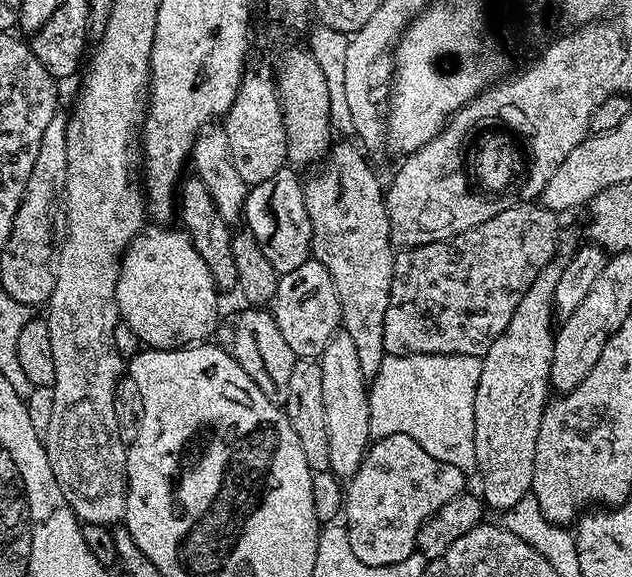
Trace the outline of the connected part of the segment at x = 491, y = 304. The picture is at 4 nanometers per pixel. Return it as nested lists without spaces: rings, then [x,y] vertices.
[[[523,202],[517,206],[509,206],[507,210],[500,211],[492,220],[484,220],[484,224],[476,224],[476,228],[468,228],[468,232],[460,232],[456,237],[443,242],[433,242],[423,246],[402,248],[395,253],[392,284],[388,296],[388,312],[384,312],[384,348],[387,354],[463,354],[481,358],[492,348],[496,336],[504,332],[508,320],[516,312],[516,304],[522,298],[523,292],[530,287],[532,280],[555,257],[556,247],[560,241],[558,235],[559,215],[548,207],[534,202]]]

